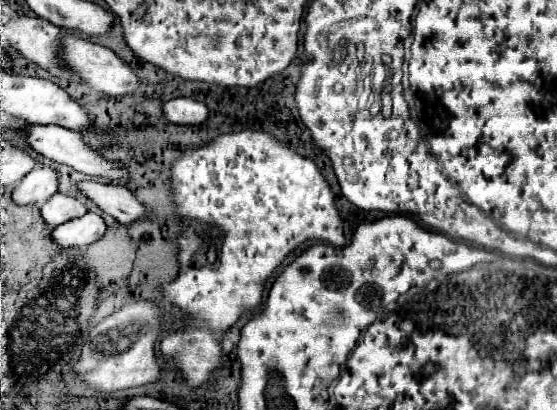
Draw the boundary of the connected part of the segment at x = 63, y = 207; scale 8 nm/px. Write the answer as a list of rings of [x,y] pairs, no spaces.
[[[55,194],[41,206],[41,216],[51,226],[59,226],[67,220],[79,218],[85,212],[87,212],[85,204],[71,194]]]

